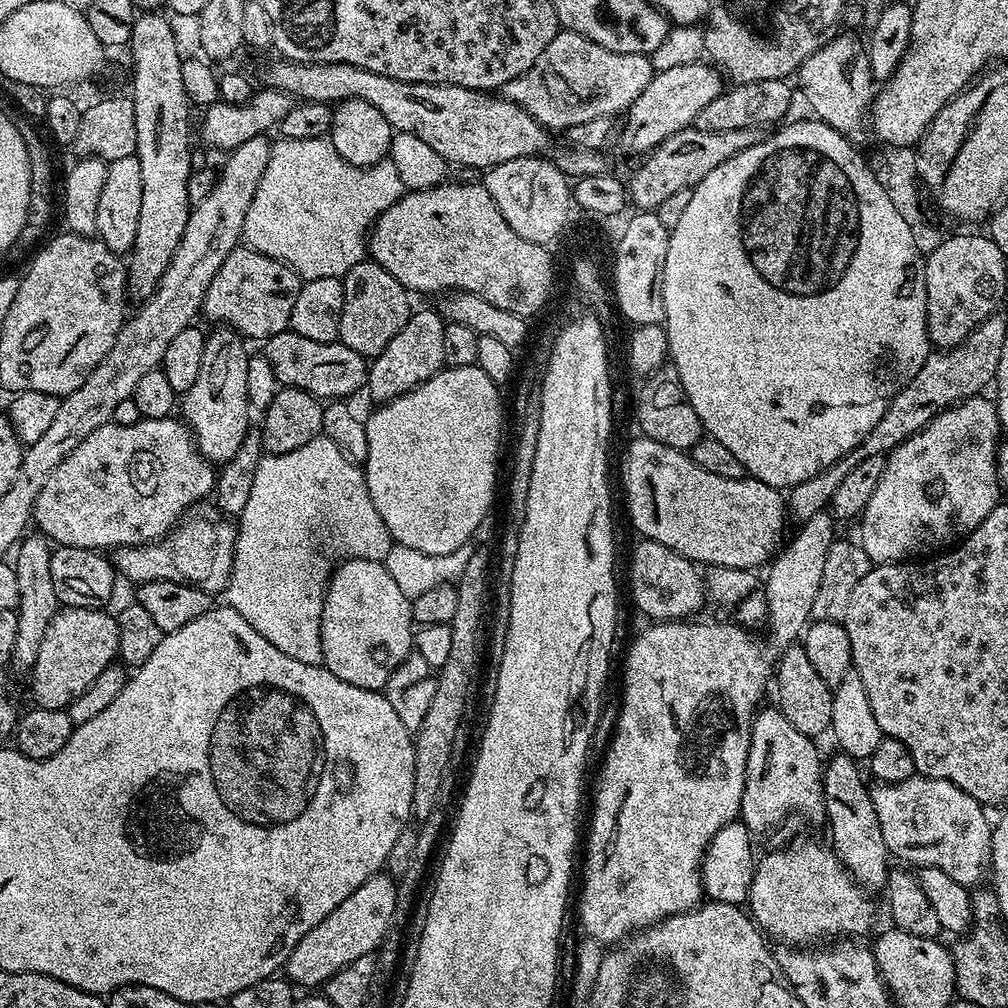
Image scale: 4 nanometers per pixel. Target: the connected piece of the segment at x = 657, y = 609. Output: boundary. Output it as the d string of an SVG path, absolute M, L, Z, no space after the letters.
M641 539L630 562L630 592L635 606L654 622L689 619L706 604L706 584L697 565L656 540Z

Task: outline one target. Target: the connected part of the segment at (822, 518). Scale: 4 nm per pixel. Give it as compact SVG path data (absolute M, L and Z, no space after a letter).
M825 510L814 514L814 518L803 521L792 541L789 539L784 547L779 549L778 555L771 561L767 569L766 598L768 599L768 640L776 647L783 650L789 644L799 641L805 628L808 627L811 616L811 607L817 596L818 586L822 581L822 569L825 568L826 554L830 546L837 539L838 527L831 511Z

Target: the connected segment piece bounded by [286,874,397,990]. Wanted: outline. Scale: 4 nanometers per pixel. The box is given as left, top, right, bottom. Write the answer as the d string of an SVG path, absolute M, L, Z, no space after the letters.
M377 874L366 878L366 882L362 882L362 886L358 886L358 890L354 890L354 894L350 894L350 898L346 898L346 902L342 902L342 906L330 910L330 914L326 914L326 918L322 918L322 922L318 922L318 926L314 926L314 930L310 930L310 934L306 934L302 938L302 942L298 942L298 946L294 946L286 965L287 979L293 985L301 984L304 987L301 989L316 990L331 976L338 974L338 970L350 966L350 962L354 962L354 958L373 955L383 942L386 930L392 925L396 886L397 881L387 874Z

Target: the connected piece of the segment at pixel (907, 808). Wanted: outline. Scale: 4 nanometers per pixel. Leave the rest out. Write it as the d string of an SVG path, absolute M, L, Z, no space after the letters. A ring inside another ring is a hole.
M915 774L900 783L879 783L871 789L874 810L877 811L879 825L882 826L883 841L893 857L900 857L918 868L940 869L950 875L954 882L972 888L987 875L992 861L992 824L985 814L985 807L972 795L946 779L930 779Z

